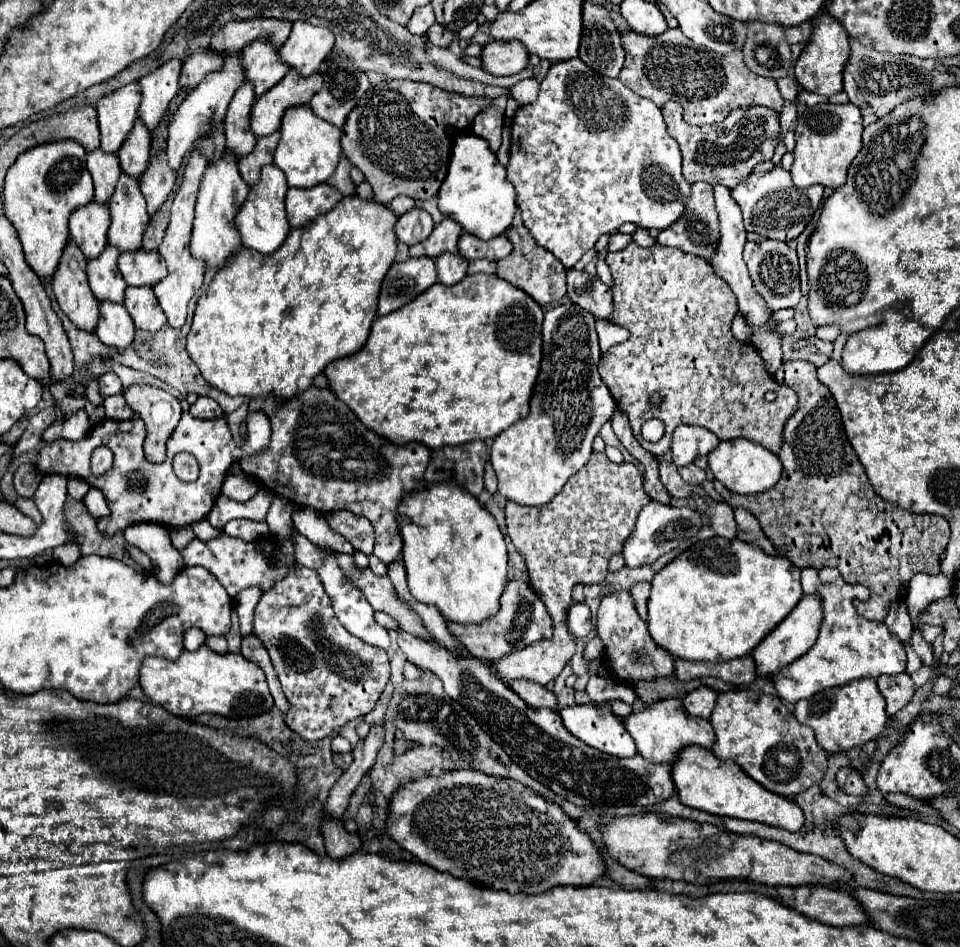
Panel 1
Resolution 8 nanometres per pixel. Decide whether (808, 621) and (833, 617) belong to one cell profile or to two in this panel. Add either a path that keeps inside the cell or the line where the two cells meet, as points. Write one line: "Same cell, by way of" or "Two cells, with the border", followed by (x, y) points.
Two cells, with the border (783, 670), (810, 650), (814, 645), (815, 639), (818, 637), (819, 627), (822, 625), (823, 612), (819, 597), (803, 595)

